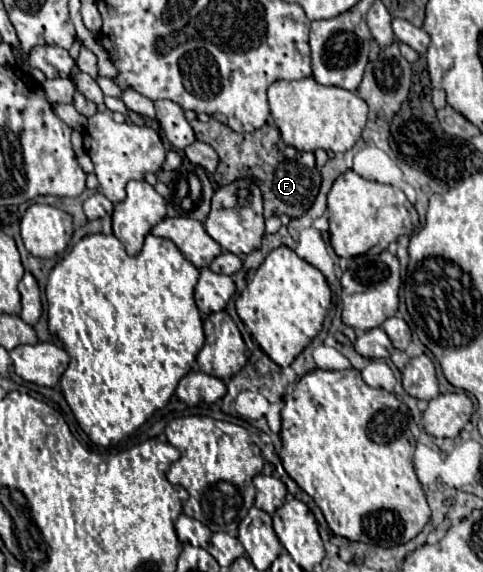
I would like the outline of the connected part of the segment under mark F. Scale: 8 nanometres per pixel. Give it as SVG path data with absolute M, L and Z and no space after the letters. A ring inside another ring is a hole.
M196 119L192 121L192 129L196 139L208 143L220 157L214 181L218 185L228 185L236 179L254 181L264 195L264 217L288 215L290 219L296 219L312 207L320 189L320 171L316 169L314 153L304 153L284 145L284 141L280 141L280 131L274 125L264 125L264 131L236 133L216 119L210 119L208 123Z

